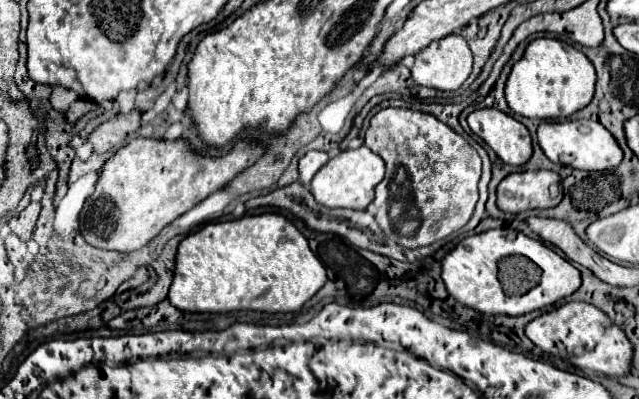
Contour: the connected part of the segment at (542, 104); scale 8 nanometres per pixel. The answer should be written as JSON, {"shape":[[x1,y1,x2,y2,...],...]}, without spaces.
{"shape":[[533,39,525,55,513,65,505,85,505,97,509,107,531,119,559,119,569,117,575,111,587,107,595,93,595,67,575,47,557,39]]}

